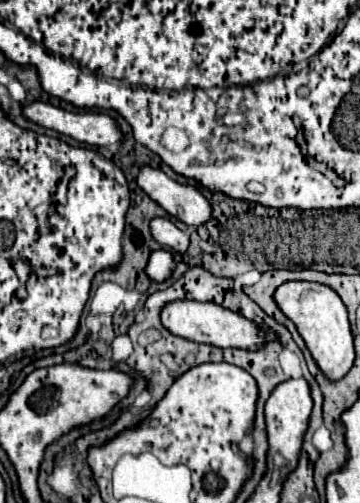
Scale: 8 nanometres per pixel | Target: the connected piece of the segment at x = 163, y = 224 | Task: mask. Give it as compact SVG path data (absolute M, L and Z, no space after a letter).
M154 217L150 221L150 233L160 245L164 245L164 247L168 247L172 251L184 253L188 249L188 235L184 231L180 231L172 221L168 221L164 217Z

